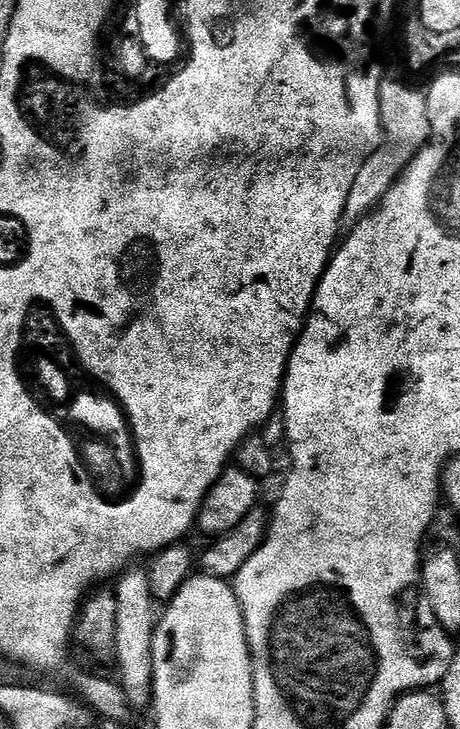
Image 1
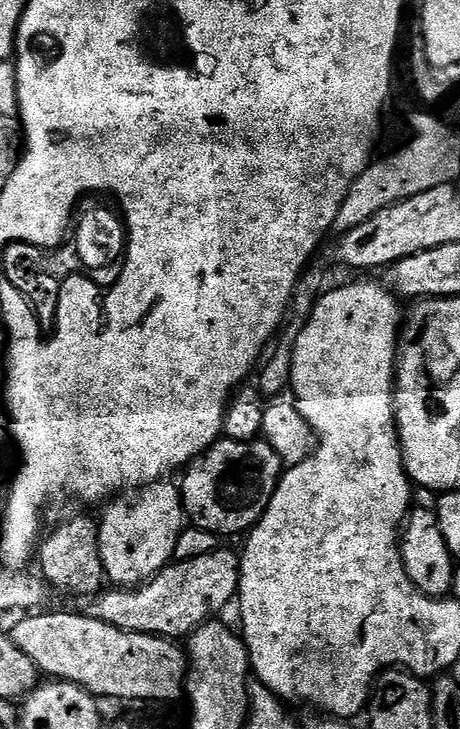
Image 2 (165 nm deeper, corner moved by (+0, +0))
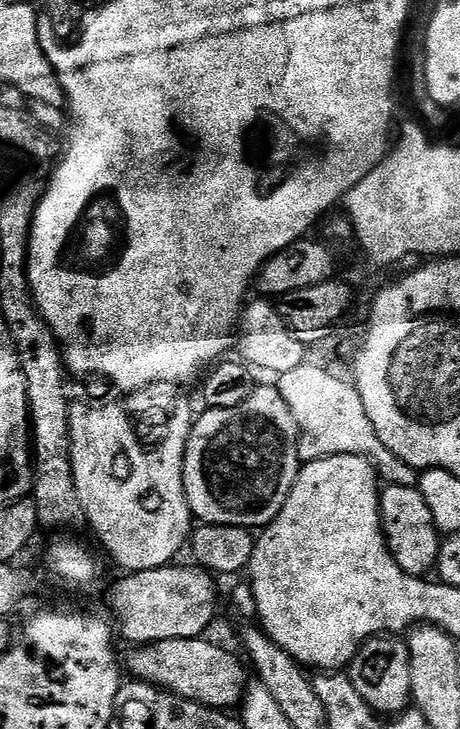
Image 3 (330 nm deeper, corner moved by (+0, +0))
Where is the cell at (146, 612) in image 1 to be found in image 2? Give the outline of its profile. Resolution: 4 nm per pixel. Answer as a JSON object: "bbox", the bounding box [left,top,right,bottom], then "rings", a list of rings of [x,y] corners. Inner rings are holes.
{"bbox":[99,483,186,586],"rings":[[[168,483],[146,484],[125,491],[107,505],[104,517],[99,517],[104,574],[116,583],[113,585],[139,586],[168,567],[175,557],[178,538],[186,527],[186,513],[181,489]]]}

